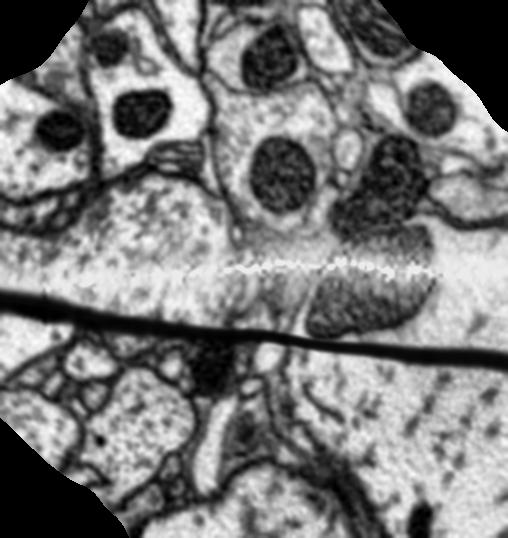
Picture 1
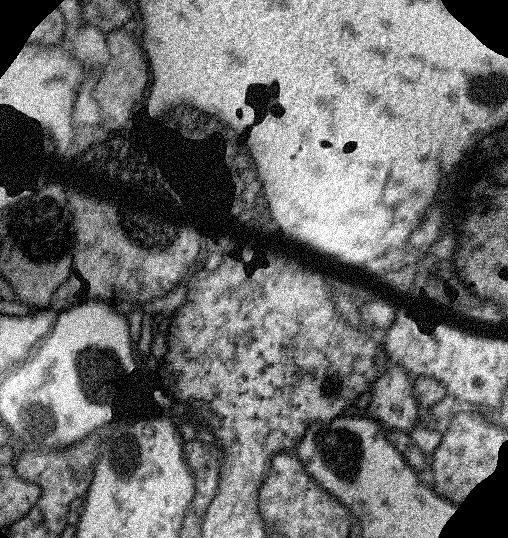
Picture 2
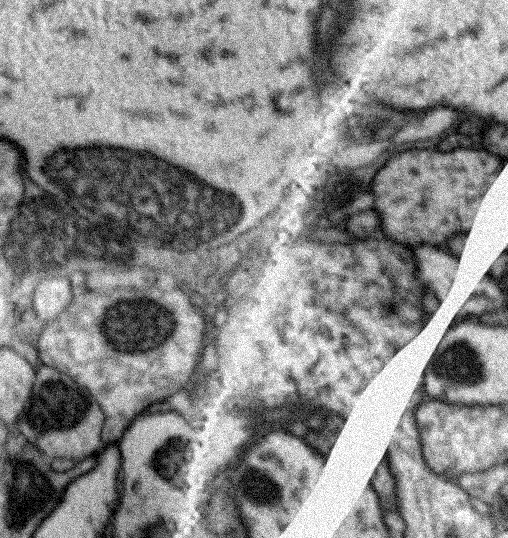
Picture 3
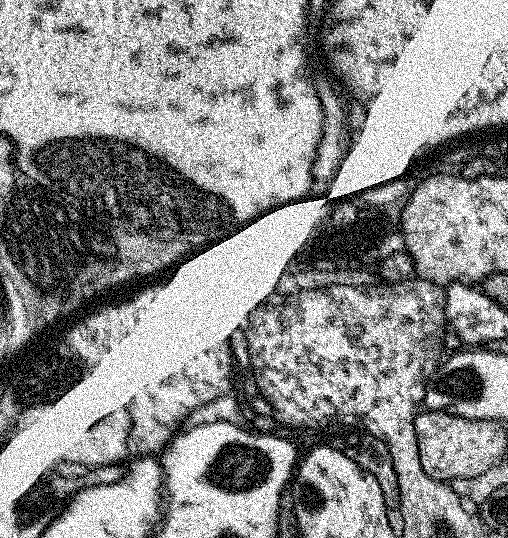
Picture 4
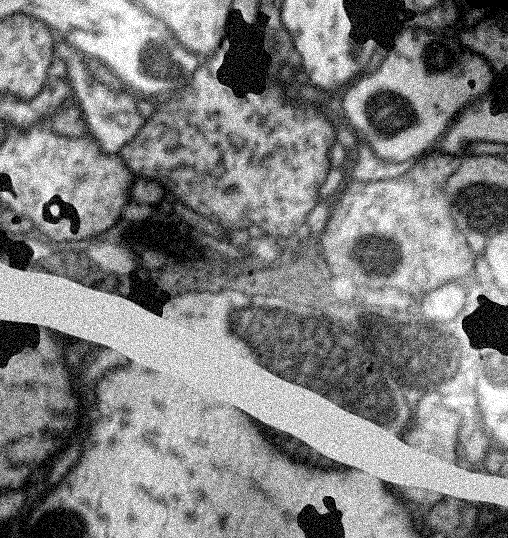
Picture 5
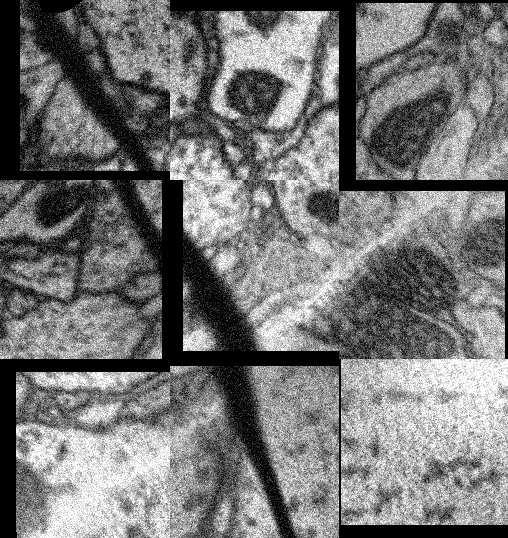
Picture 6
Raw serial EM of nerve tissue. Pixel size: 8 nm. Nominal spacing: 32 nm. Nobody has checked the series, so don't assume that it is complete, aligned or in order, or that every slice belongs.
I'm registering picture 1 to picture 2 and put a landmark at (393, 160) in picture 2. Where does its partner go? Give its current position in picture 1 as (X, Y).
(376, 418)

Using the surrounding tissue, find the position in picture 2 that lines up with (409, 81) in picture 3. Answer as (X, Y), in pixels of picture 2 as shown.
(486, 261)

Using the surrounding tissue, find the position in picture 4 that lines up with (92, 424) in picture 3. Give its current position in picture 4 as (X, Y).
(117, 430)

